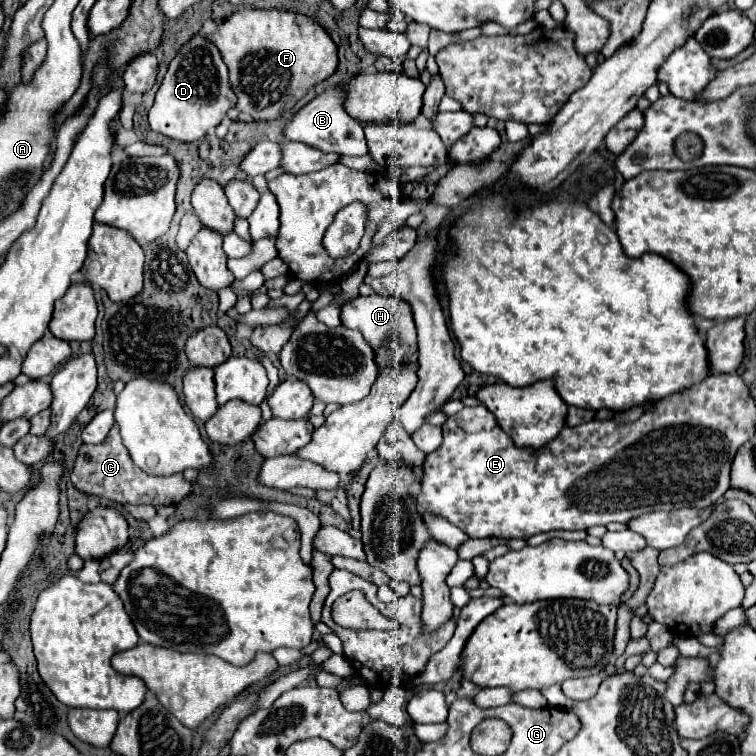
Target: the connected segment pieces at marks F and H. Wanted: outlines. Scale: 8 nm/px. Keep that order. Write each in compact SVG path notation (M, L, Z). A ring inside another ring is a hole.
M243 8L207 36L219 48L229 68L229 84L237 96L237 110L255 120L273 120L291 108L307 90L337 70L337 46L309 16L287 10Z
M379 294L357 296L355 300L341 306L341 322L345 328L359 330L363 338L373 346L379 368L397 364L407 352L417 350L411 304L407 304L407 300L399 300L397 296L379 296ZM393 340L397 340L399 344L391 344Z

